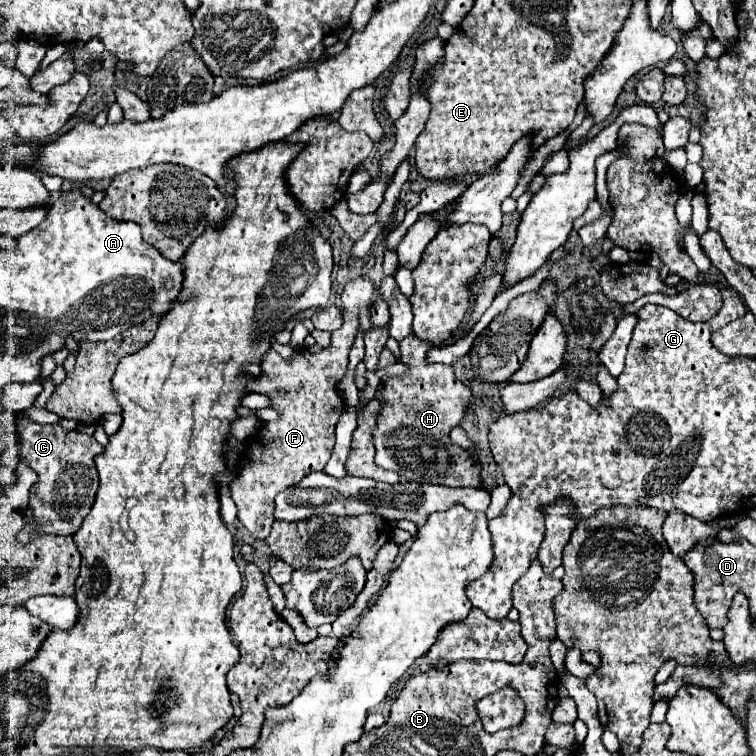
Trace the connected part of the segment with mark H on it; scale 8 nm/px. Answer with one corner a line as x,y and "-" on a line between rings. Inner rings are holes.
493,273
485,279
483,291
485,295
475,297
475,307
471,317
467,319
465,327
457,331
451,339
443,343
429,343
413,333
399,341
401,349
401,363
407,365
407,373
399,377
383,377
381,385
377,387
377,401
383,405
383,409
377,415
377,425
373,429
373,445
375,445
375,463
383,469
395,471
405,481
415,483
433,483
433,485
445,485
445,487
475,487
475,489
489,489
489,485
481,479
481,465
475,461
475,457
461,457
461,447
449,441
449,433
455,425
461,423
465,417
465,409
471,405
473,395
467,385
455,379
453,367
443,363
427,363
425,355
433,347
445,347
455,341
459,341
465,333
473,329
473,325
481,319
481,315
487,311
487,307
493,303
497,289
501,287
499,273

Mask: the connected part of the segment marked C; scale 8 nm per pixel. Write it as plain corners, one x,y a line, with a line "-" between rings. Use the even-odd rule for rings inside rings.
27,417
17,419
17,433
21,443
19,459
39,475
39,481
31,487
29,497
29,509
37,521
37,533
73,535
95,501
99,477
93,457
101,453
103,447
95,441
95,437
81,431
67,431
59,423
39,425

